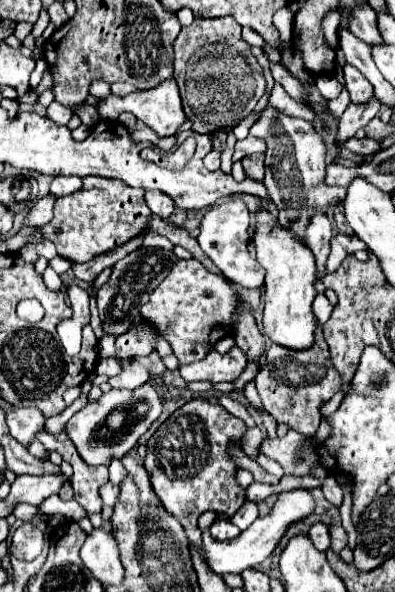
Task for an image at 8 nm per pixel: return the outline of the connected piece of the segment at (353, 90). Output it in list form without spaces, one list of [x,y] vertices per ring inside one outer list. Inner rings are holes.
[[[350,64],[344,66],[344,80],[346,80],[346,90],[350,92],[352,104],[366,104],[374,98],[370,82],[358,70],[354,70]]]

